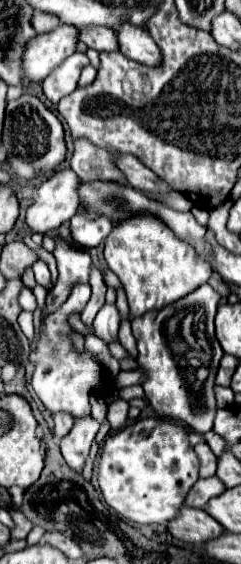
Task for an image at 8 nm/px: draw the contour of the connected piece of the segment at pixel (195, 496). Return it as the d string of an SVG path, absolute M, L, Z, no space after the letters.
M217 476L207 478L207 480L197 480L195 486L189 490L185 504L191 508L205 508L207 500L219 496L223 490L225 490L225 486L223 486L223 482L219 482Z

